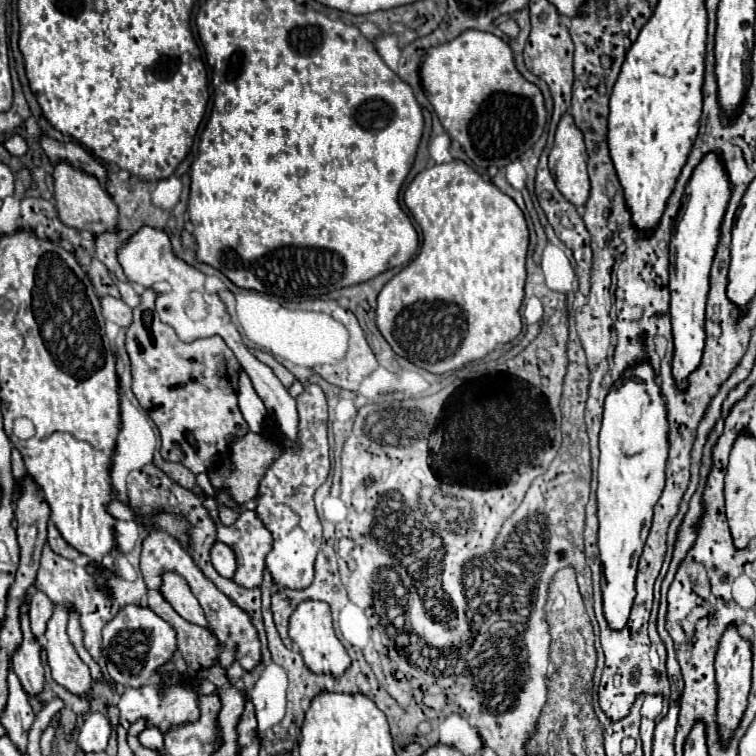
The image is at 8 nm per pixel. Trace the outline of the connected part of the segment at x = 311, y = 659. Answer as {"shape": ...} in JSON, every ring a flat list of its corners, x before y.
{"shape":[[305,601,295,609,295,613,289,619,289,637,297,645,307,669,313,673,325,673,325,675,339,679,351,665,351,659,343,643,337,639,333,631,329,605,323,601]]}

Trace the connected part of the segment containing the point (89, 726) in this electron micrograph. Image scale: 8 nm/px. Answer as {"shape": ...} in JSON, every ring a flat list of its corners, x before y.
{"shape":[[89,713,79,729,79,747,85,753,101,753,107,749,109,735,111,735,109,719,101,713]]}

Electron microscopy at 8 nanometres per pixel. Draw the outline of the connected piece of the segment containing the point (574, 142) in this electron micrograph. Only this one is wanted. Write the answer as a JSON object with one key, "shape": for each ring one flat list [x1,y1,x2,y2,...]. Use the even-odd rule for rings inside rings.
{"shape":[[565,113,555,133,555,143,549,153,549,169,555,175,557,189,577,209,589,199,587,177,587,151,581,131,575,127,573,117]]}

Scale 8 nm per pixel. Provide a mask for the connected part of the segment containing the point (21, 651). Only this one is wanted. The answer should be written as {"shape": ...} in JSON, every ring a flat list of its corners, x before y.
{"shape":[[29,597,21,605,23,641,15,649,11,663,13,663,13,671,17,673,17,677,21,679,23,687,25,687,25,691,29,691,29,695,35,697,43,691,45,679,43,679,43,665,41,665,41,659,39,659,41,645,39,645,39,641,35,639,35,635,31,633,31,627,29,627,29,615,27,615,29,605,27,605,27,601,29,601]]}

